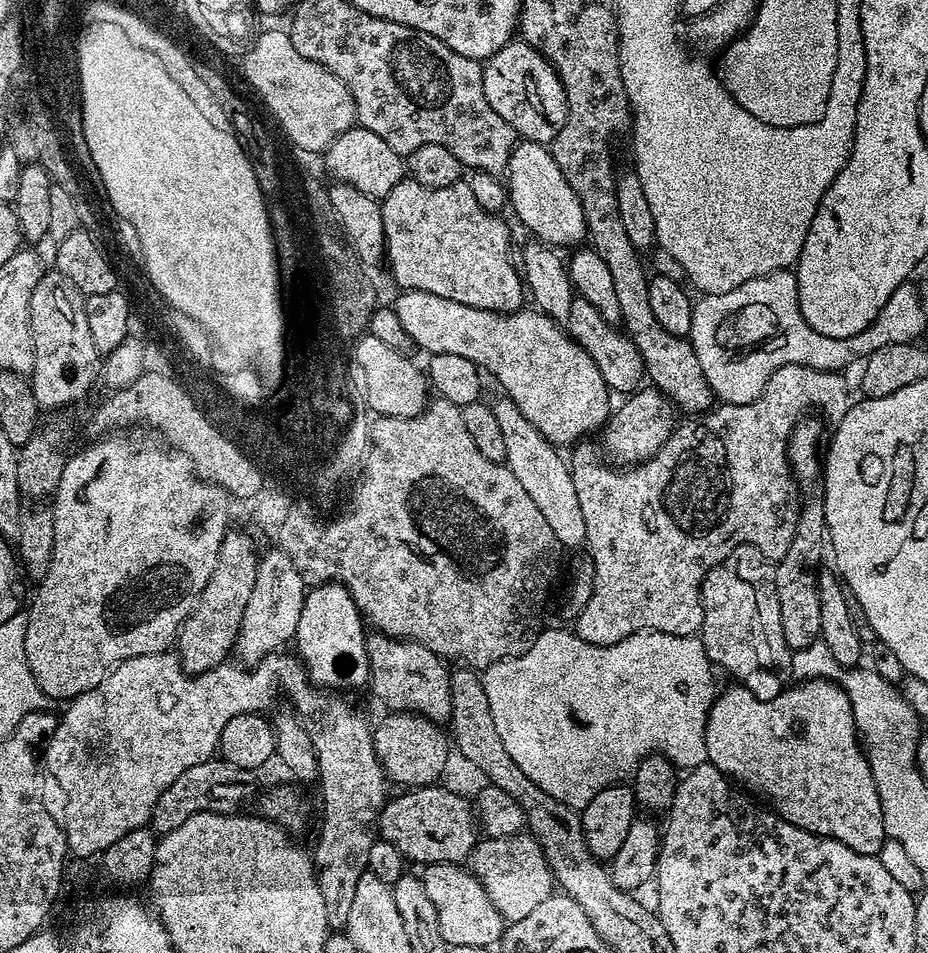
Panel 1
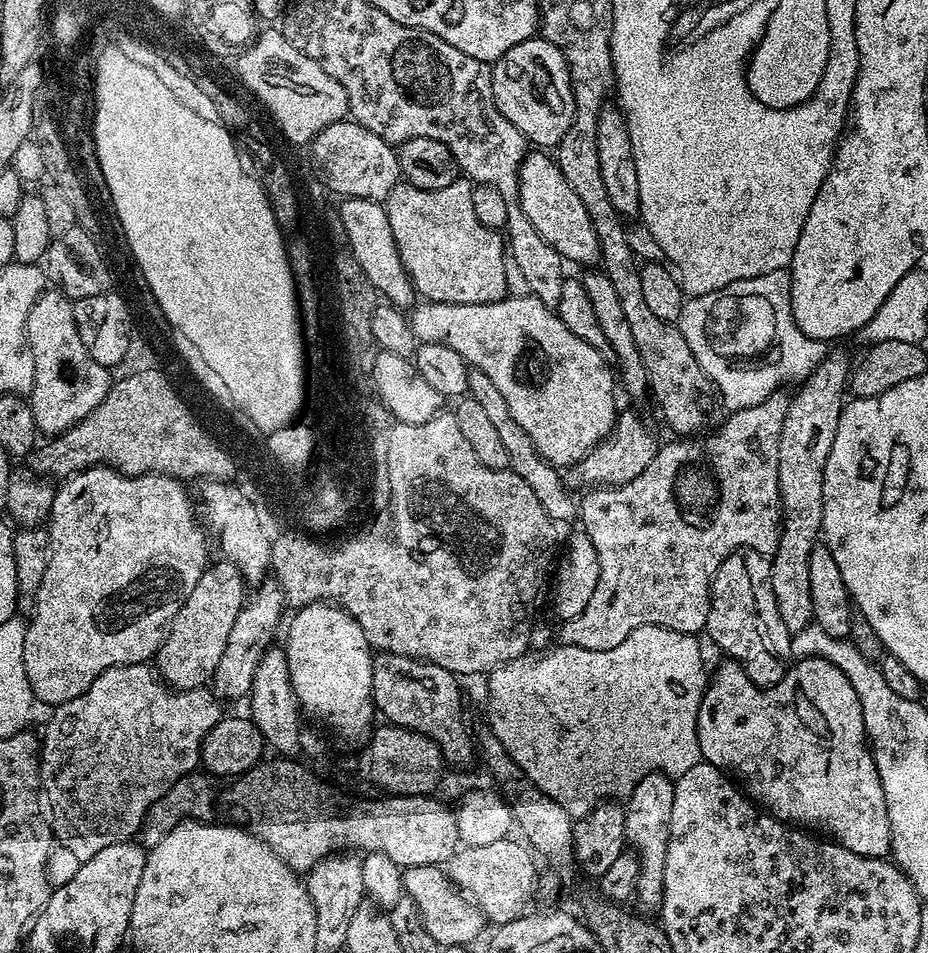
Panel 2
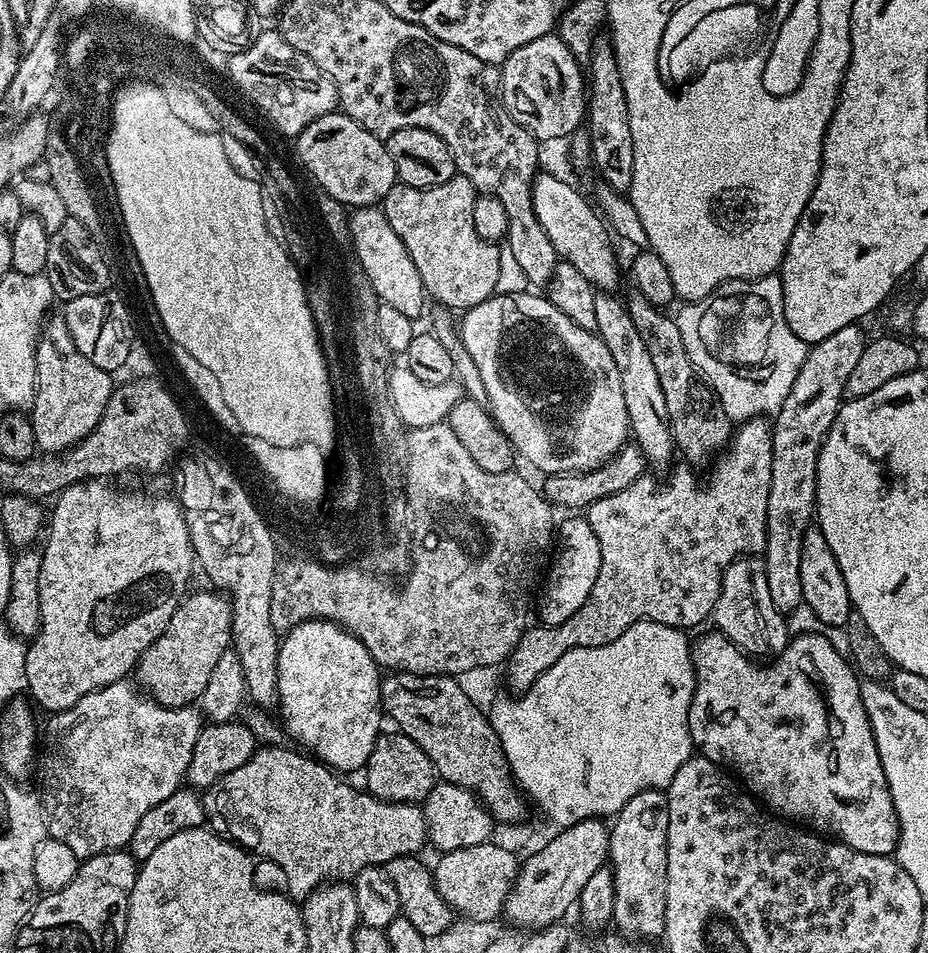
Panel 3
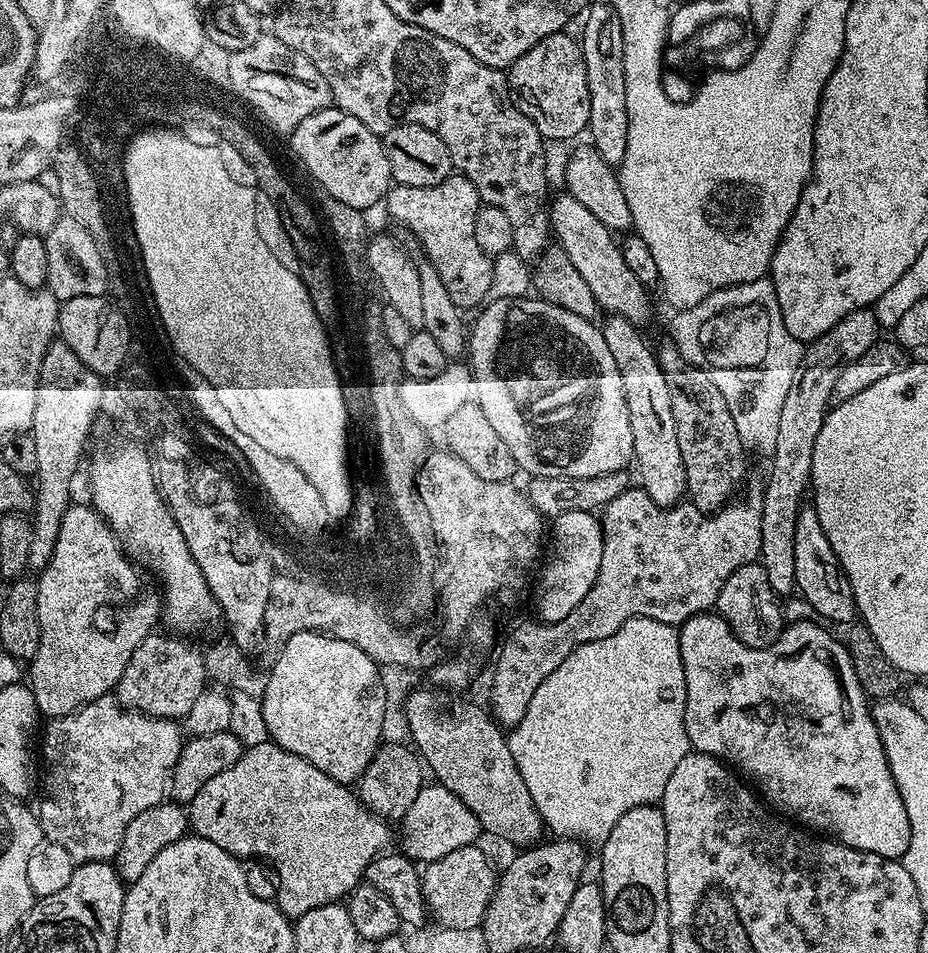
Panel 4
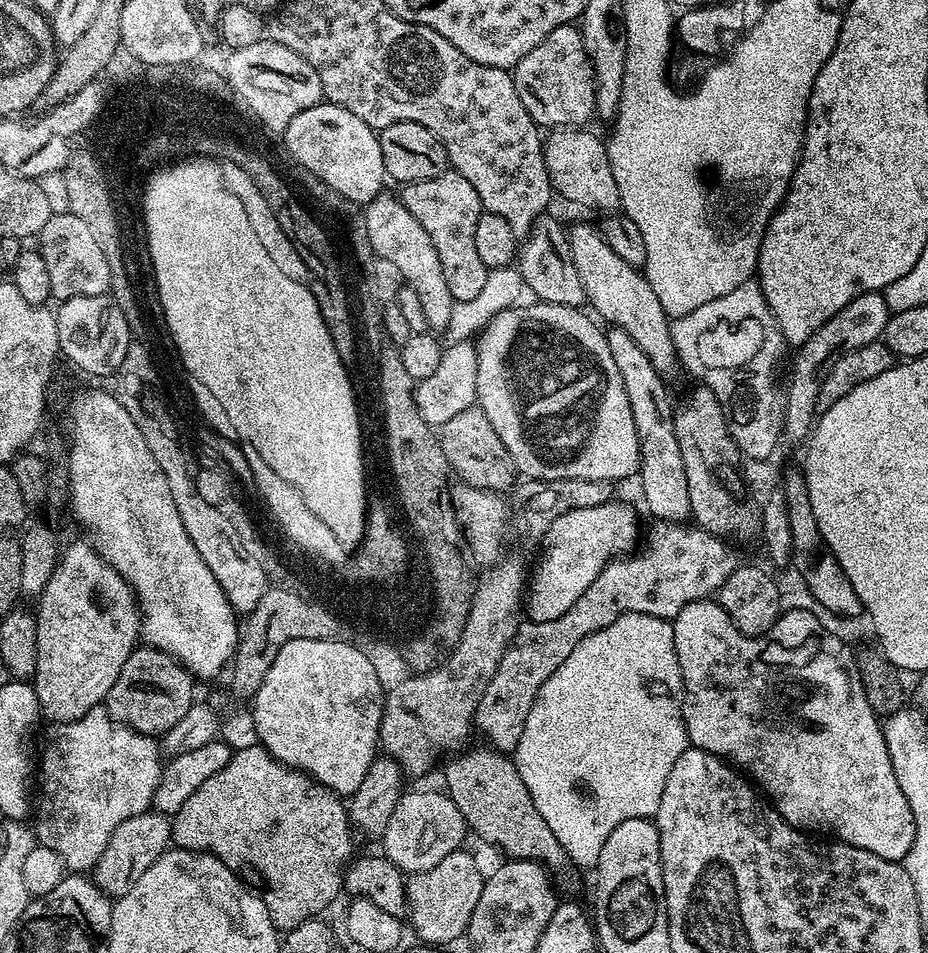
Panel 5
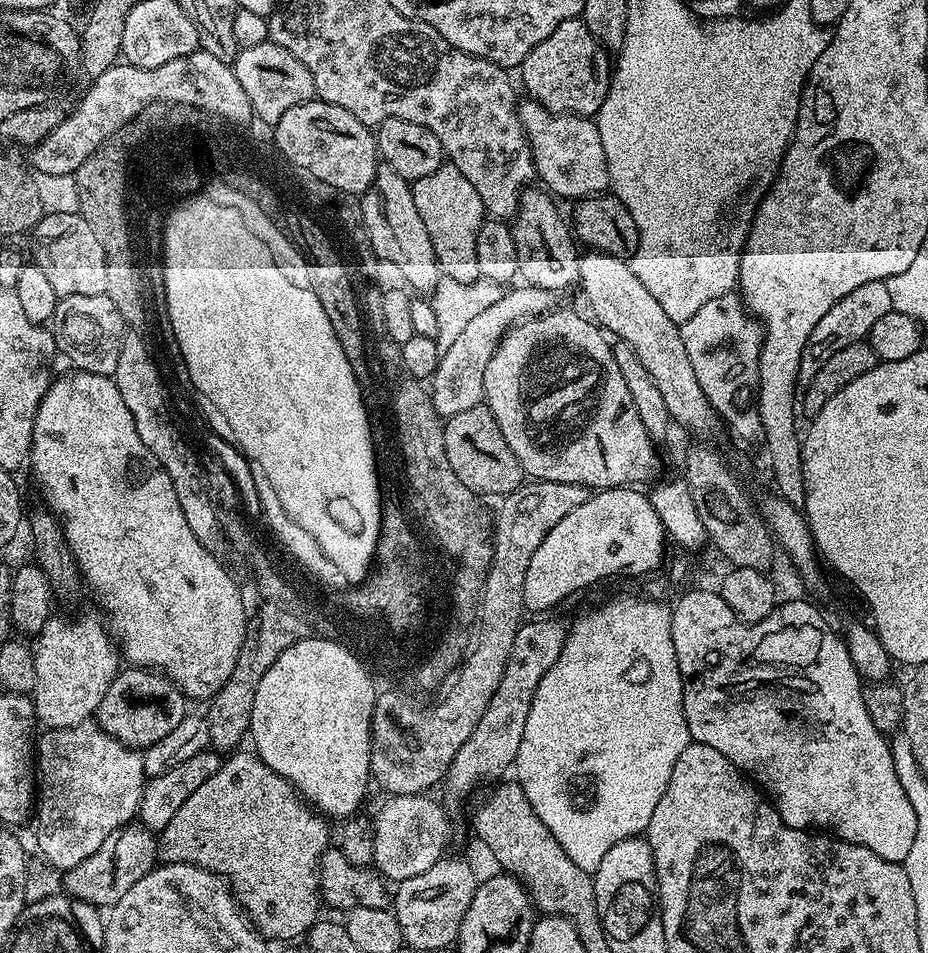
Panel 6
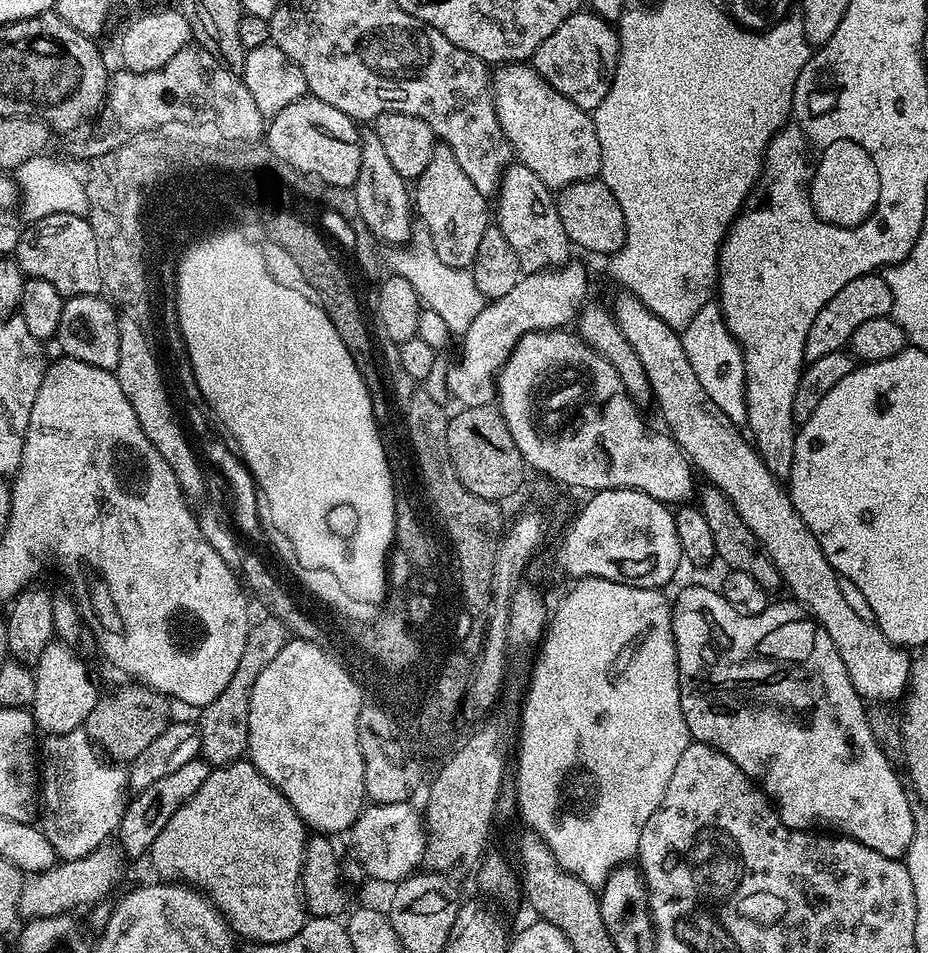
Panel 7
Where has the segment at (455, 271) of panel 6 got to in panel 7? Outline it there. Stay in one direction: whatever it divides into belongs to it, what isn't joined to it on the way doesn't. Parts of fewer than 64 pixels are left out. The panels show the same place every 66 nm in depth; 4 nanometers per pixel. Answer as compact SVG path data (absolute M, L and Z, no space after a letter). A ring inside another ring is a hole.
M437 143L430 163L414 181L414 212L424 223L423 231L432 241L432 248L446 262L446 266L471 269L478 254L482 234L490 226L489 197L478 194L474 182L462 171L458 158L450 146Z

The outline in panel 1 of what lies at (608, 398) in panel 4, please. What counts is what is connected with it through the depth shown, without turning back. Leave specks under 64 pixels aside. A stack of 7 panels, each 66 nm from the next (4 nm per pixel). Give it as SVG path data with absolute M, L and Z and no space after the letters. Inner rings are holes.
M404 290L394 301L398 322L410 334L413 345L421 348L424 354L462 354L462 358L470 358L485 373L488 372L501 384L503 395L509 396L522 410L522 414L534 427L557 446L577 442L588 438L591 432L599 433L608 423L610 407L608 396L610 390L594 366L594 358L573 342L571 336L563 327L556 328L557 321L551 316L545 316L539 310L524 312L491 312L474 306L462 306L462 302L450 302L450 298L438 298L438 294L429 292L414 292Z

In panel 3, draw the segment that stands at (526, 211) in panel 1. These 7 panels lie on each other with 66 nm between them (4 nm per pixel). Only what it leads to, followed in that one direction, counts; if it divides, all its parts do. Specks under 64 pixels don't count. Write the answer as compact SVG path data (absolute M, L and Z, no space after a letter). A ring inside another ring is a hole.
M541 171L532 183L532 201L534 214L538 214L538 222L542 222L542 230L546 230L546 235L550 237L557 257L569 265L575 275L577 272L583 283L601 292L615 293L620 284L620 264L612 249L613 237L604 217L590 200L588 205L587 198L562 177Z

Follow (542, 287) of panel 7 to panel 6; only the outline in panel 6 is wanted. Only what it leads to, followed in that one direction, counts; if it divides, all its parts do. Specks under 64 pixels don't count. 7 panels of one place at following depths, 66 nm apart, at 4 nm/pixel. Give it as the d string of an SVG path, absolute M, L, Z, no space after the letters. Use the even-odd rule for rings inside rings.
M531 286L519 287L509 287L504 296L498 302L494 302L494 306L482 310L482 314L478 314L462 329L461 336L449 348L441 351L440 361L430 381L432 409L436 411L437 416L447 418L454 414L462 414L462 410L470 410L481 404L484 398L486 362L490 362L498 342L510 331L513 324L553 311L553 292Z

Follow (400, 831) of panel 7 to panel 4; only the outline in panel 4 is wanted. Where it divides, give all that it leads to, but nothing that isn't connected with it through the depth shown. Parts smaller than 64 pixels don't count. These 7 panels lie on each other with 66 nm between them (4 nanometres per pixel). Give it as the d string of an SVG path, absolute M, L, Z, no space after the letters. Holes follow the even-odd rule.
M435 782L425 783L420 789L418 798L410 802L410 806L404 811L402 817L404 823L404 848L403 855L413 862L427 862L446 858L453 850L462 850L462 846L470 846L479 841L482 836L482 829L478 818L450 790L446 790Z

